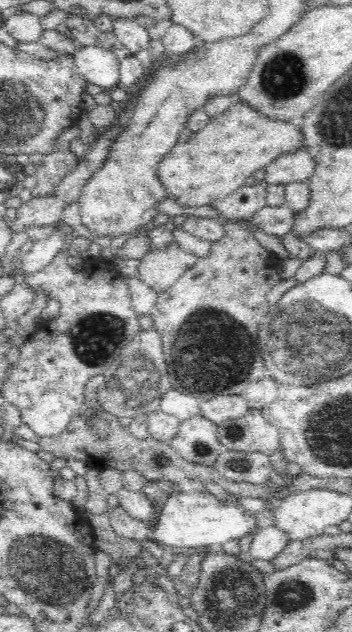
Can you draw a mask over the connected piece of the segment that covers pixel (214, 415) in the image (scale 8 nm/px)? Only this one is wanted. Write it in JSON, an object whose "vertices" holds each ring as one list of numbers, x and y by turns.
{"vertices":[[220,395,200,401,200,414,216,424,243,417,250,409,246,398,240,395]]}

